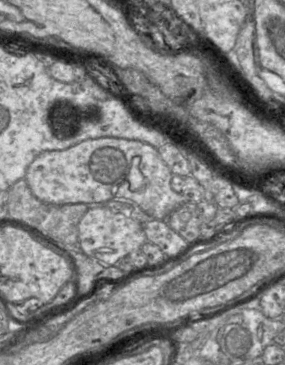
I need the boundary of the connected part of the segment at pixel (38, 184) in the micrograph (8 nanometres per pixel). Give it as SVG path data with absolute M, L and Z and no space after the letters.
M100 137L86 139L65 150L40 153L27 168L24 179L33 195L48 204L104 205L113 199L128 199L135 202L151 218L166 220L176 208L185 203L182 194L173 191L171 188L172 175L161 159L158 149L153 146L137 140Z

